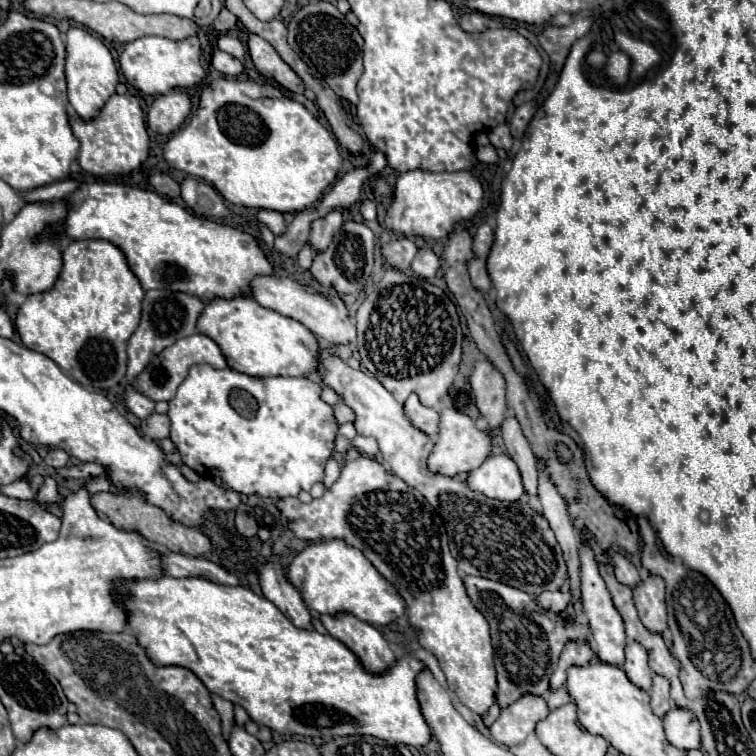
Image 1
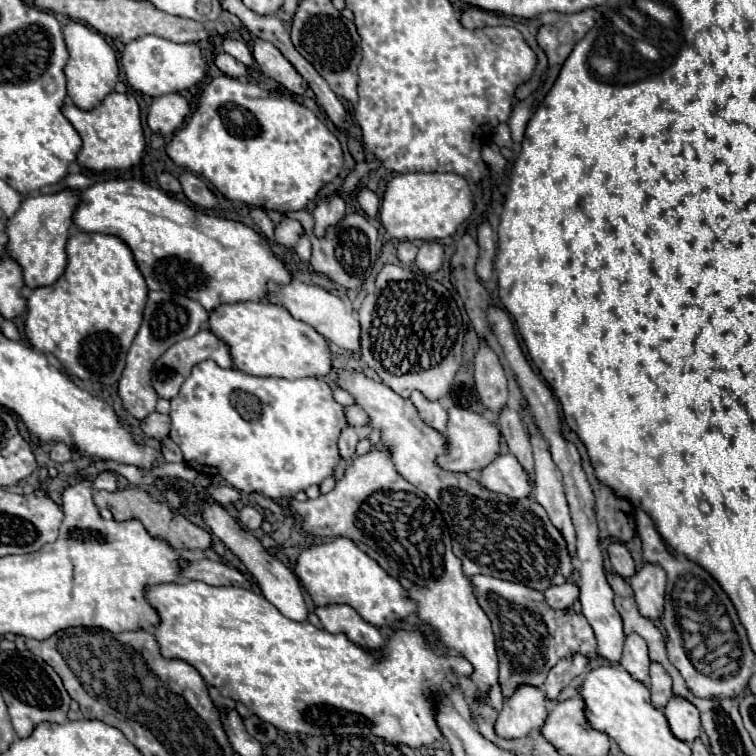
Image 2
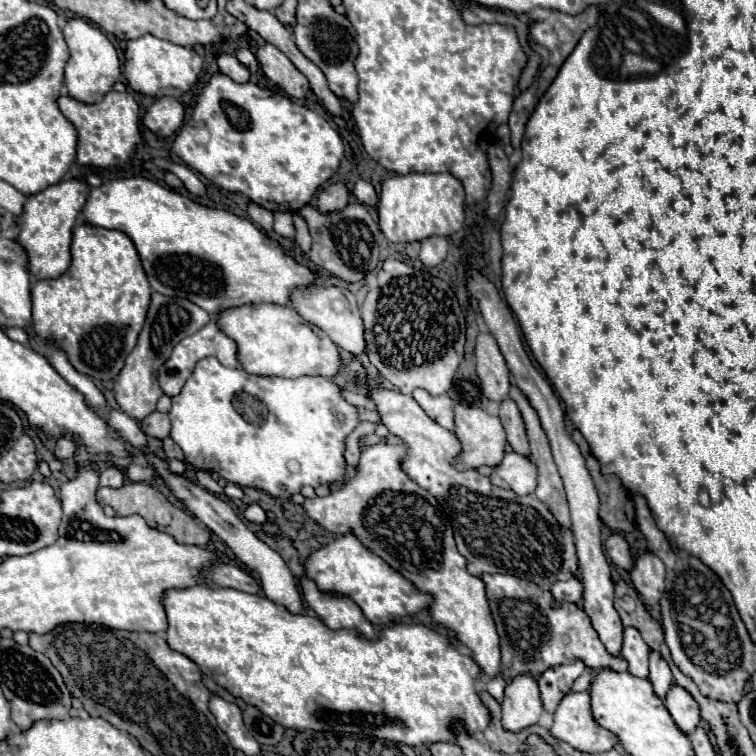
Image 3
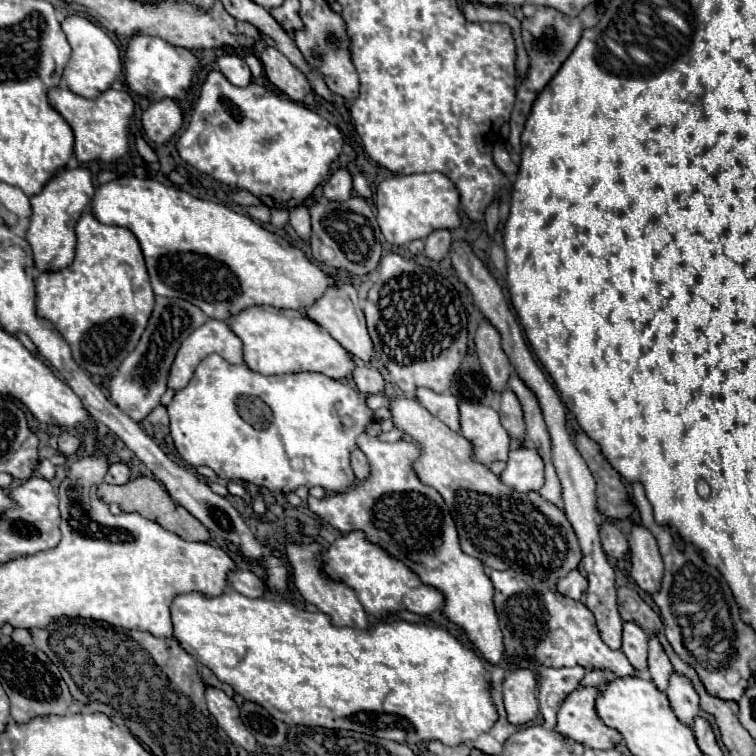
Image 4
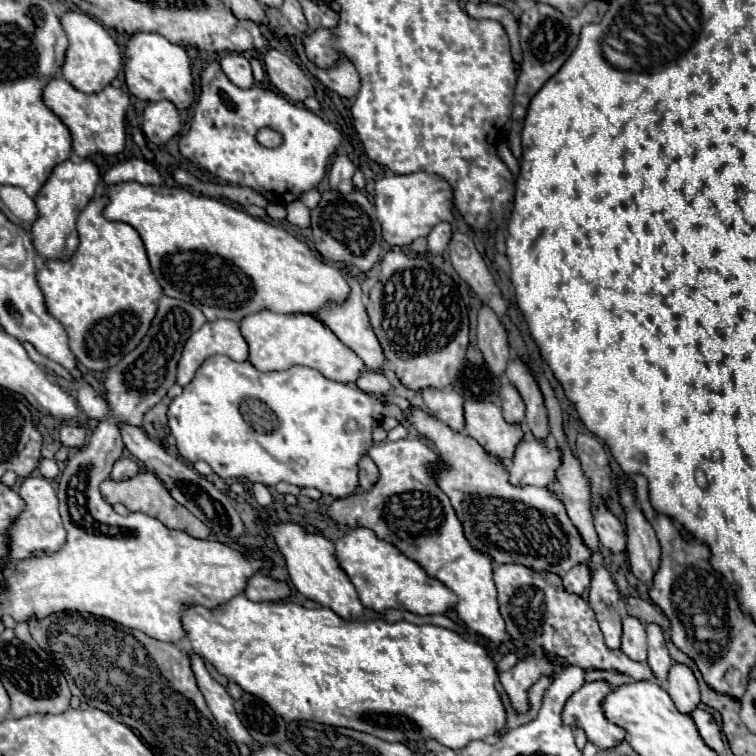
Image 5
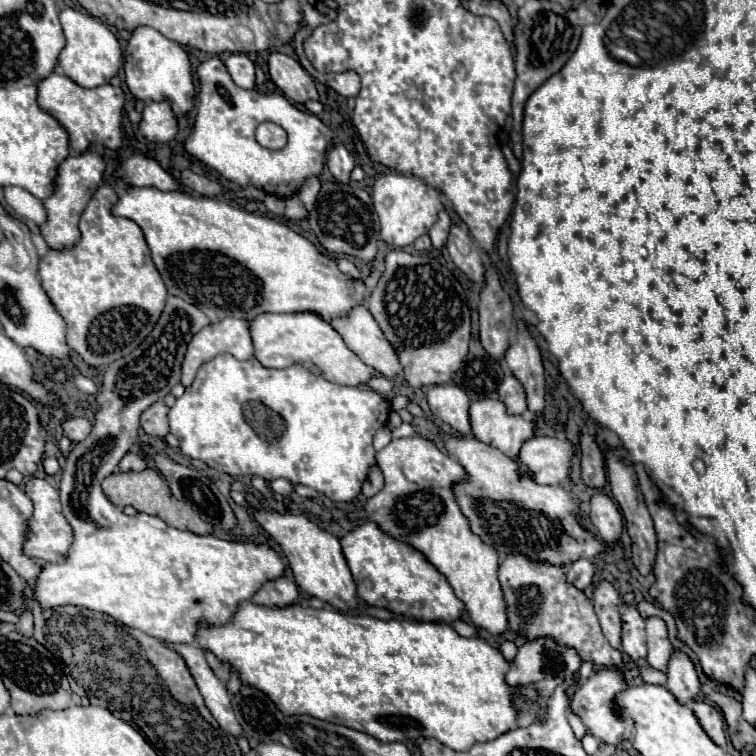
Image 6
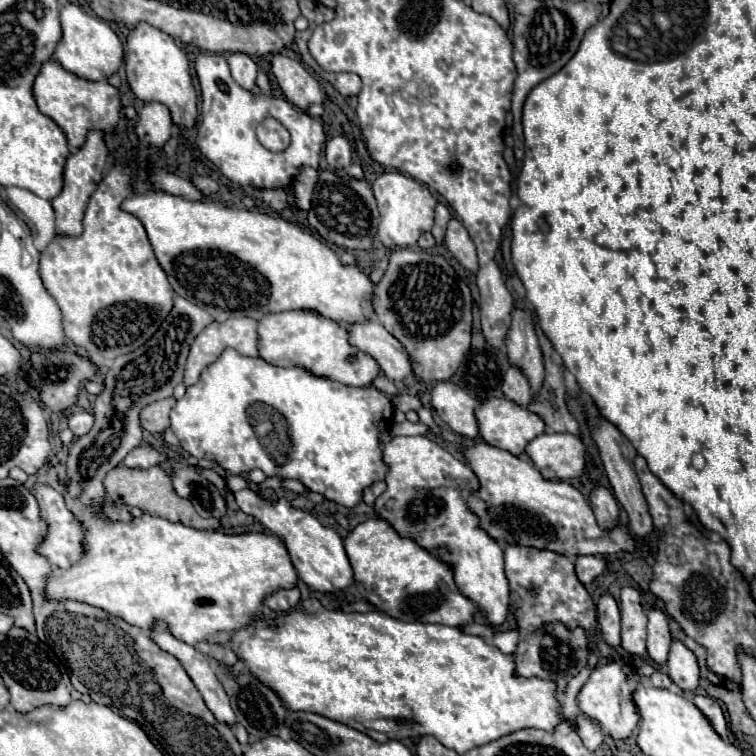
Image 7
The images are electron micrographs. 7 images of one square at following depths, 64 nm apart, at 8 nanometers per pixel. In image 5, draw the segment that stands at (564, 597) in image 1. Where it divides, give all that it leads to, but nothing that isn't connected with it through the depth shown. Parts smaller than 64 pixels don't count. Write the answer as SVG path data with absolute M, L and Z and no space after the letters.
M576 564L572 570L568 570L562 576L562 582L564 582L564 588L568 592L582 594L590 586L590 578L592 578L592 574L590 574L588 564Z

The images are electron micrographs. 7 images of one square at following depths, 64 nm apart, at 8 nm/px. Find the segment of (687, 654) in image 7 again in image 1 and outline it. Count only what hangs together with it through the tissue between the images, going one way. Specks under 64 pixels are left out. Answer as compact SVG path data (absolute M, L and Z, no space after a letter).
M674 706L672 710L668 710L668 714L664 716L664 730L668 740L676 748L700 748L700 724L694 712L688 708Z

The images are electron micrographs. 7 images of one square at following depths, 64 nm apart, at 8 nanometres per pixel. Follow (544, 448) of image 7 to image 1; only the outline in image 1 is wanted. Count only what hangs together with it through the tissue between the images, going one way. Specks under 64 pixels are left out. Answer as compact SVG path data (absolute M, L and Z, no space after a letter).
M506 454L490 456L480 468L470 472L466 482L472 490L496 500L516 502L526 494L518 464Z

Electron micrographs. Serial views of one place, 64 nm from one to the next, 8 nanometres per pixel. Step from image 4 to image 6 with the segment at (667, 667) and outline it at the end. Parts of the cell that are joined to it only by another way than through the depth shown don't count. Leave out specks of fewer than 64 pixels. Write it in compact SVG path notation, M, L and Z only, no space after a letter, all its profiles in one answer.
M650 616L646 620L646 632L648 632L648 664L656 670L666 672L668 658L672 654L672 644L668 640L668 630L662 618Z

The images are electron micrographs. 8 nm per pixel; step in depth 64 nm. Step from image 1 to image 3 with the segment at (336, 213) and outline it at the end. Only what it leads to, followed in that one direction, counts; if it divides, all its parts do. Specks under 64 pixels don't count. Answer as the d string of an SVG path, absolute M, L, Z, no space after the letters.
M332 182L328 188L324 188L318 196L318 208L320 212L336 212L348 204L348 188L344 182Z

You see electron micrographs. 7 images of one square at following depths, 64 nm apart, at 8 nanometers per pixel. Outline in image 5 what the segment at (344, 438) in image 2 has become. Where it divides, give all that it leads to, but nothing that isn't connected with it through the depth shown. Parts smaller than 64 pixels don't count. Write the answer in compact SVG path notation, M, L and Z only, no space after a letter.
M364 456L362 462L360 462L360 490L362 492L368 492L372 490L372 486L378 482L378 468L376 464L372 462L372 458Z

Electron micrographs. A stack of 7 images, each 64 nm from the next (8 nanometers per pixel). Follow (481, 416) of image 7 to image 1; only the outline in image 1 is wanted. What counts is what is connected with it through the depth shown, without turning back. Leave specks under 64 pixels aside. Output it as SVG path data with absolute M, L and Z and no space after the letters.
M448 408L440 412L440 434L436 440L436 446L428 458L428 468L432 472L444 474L444 476L456 476L462 472L472 472L476 468L480 468L480 464L492 454L492 436L486 430L478 430L476 422L456 410L456 408Z

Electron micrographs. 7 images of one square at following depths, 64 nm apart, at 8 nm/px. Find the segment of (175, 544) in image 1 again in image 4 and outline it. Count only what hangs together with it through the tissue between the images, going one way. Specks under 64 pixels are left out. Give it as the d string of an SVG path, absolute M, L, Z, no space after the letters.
M138 476L122 486L114 486L114 484L100 484L98 486L98 496L106 502L106 504L112 504L116 502L124 512L138 512L142 514L144 518L148 520L156 520L160 526L164 526L166 530L170 532L176 532L178 536L186 538L186 540L196 540L196 542L206 542L210 536L208 536L208 530L202 526L200 520L196 520L186 508L182 508L180 504L176 504L170 494L160 486L158 480L154 480L152 476Z

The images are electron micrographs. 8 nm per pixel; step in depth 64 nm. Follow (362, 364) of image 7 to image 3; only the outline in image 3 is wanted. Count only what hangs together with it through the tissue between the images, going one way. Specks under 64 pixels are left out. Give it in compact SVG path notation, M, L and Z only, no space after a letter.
M248 304L244 308L228 308L218 318L220 328L238 344L240 366L258 376L298 378L318 374L332 378L342 372L344 364L338 346L314 326L302 322L294 326L294 308L278 304Z

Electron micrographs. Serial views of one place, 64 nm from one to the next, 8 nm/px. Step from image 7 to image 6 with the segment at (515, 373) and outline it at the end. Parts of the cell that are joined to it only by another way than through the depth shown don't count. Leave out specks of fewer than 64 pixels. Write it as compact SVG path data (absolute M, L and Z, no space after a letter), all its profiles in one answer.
M504 376L500 388L500 400L506 404L510 414L520 414L526 416L528 414L528 404L526 404L526 392L522 382L516 376Z

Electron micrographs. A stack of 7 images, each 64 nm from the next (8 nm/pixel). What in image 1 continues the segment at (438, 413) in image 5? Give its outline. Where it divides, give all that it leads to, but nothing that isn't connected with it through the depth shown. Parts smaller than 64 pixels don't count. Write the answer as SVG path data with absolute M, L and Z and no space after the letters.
M410 394L410 398L404 402L404 410L408 412L408 418L416 424L416 428L428 432L428 436L438 436L440 414L436 408L424 406L416 394Z

